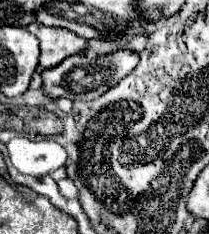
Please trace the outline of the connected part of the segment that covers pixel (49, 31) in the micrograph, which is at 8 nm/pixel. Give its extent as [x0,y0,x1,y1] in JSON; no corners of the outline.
[27,22,87,70]

